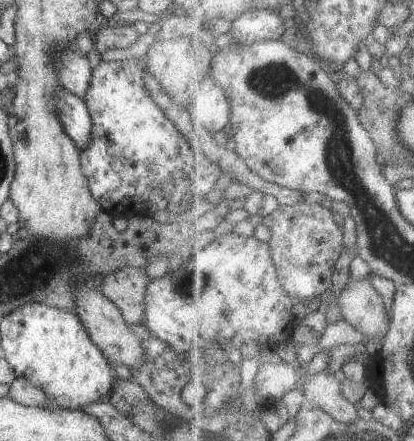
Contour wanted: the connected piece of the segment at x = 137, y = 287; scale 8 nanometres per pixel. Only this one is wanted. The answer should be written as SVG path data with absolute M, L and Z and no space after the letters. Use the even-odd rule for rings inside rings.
M123 266L103 278L100 290L117 306L127 324L137 325L144 320L146 308L144 297L149 280L144 268Z

